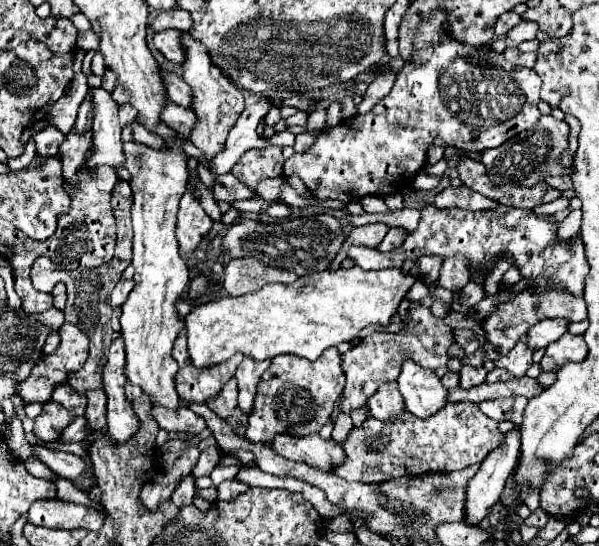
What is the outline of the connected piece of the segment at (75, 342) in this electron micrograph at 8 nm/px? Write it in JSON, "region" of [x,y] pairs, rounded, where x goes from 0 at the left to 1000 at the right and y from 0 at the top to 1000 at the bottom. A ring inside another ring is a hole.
{"region":[[[109,590],[109,593],[98,601],[98,615],[102,615],[98,637],[95,637],[88,648],[68,656],[65,667],[55,670],[48,692],[38,696],[38,700],[28,707],[28,722],[32,722],[42,736],[68,736],[68,740],[72,740],[72,736],[85,733],[85,722],[88,722],[92,707],[112,700],[115,685],[122,685],[125,678],[132,678],[132,674],[142,667],[145,645],[149,645],[149,619],[145,619],[145,612],[139,612],[129,597]]]}

